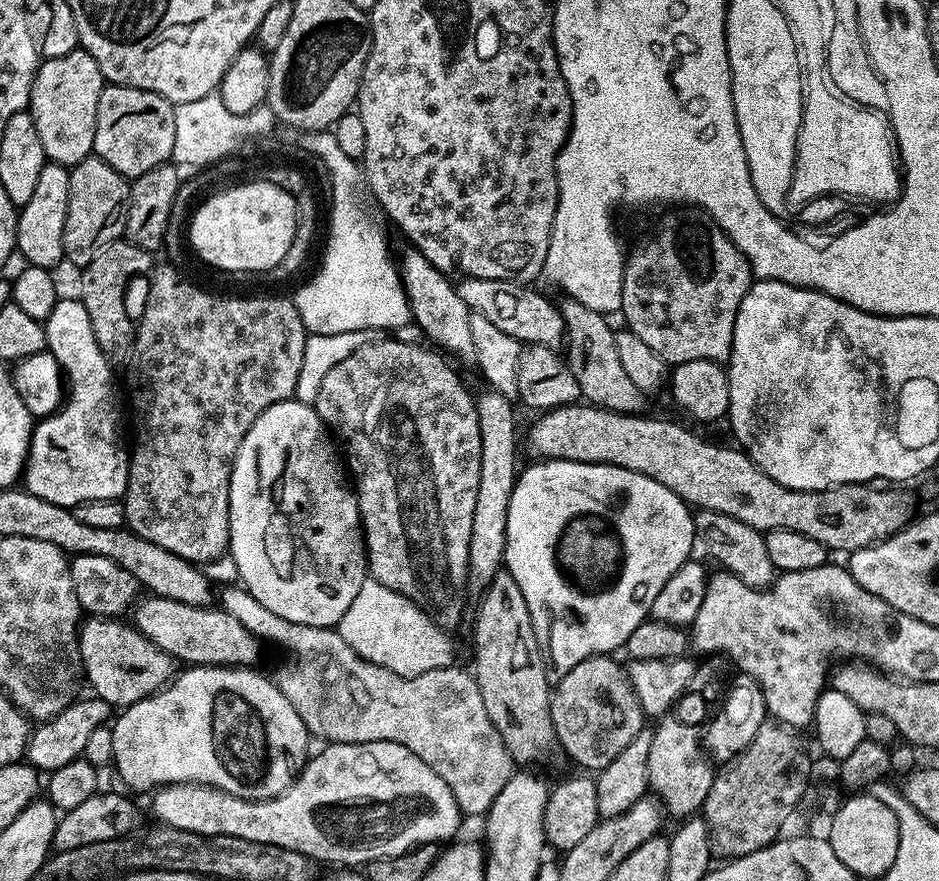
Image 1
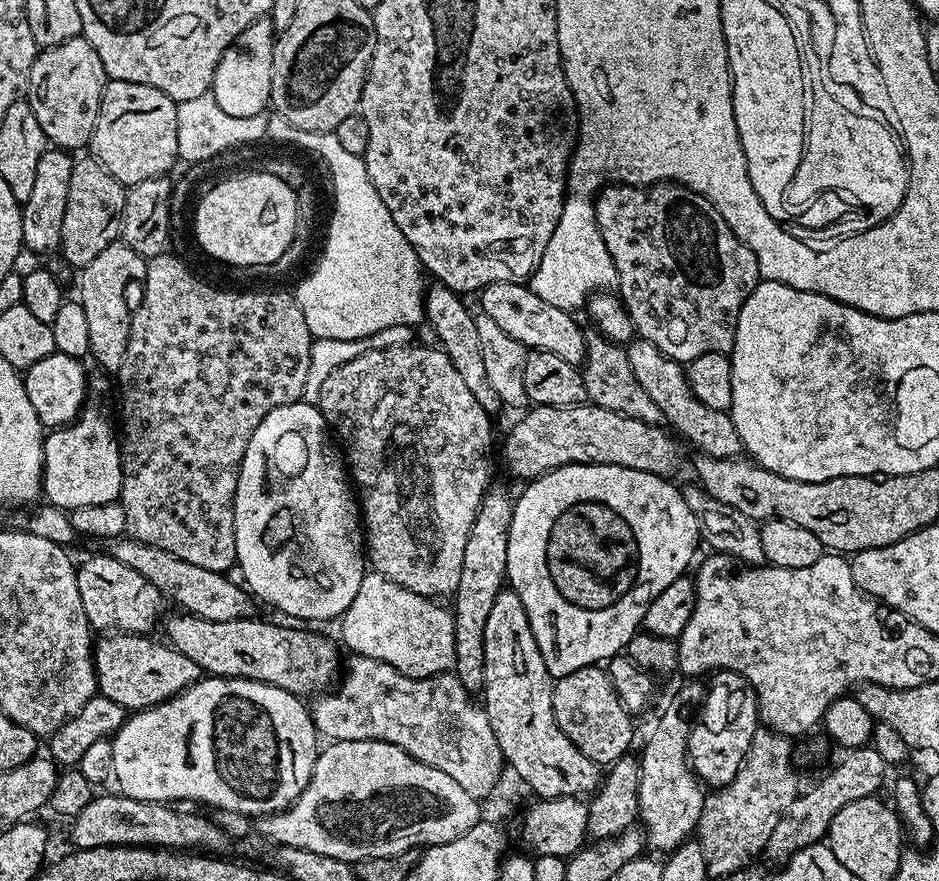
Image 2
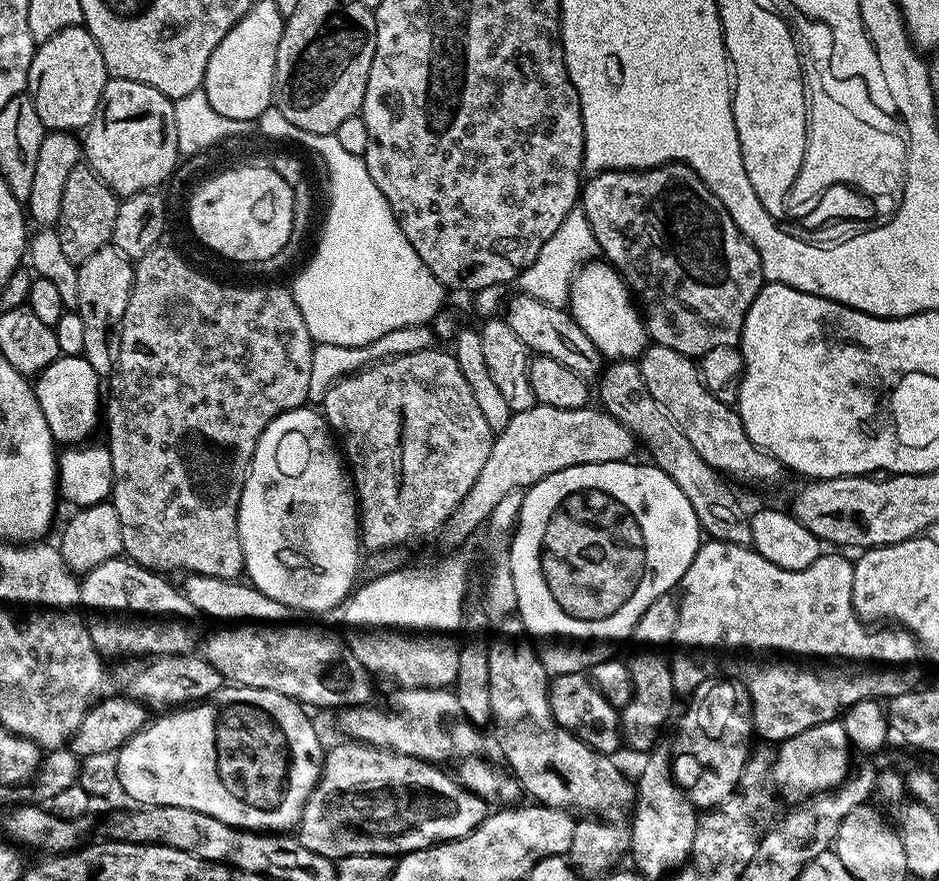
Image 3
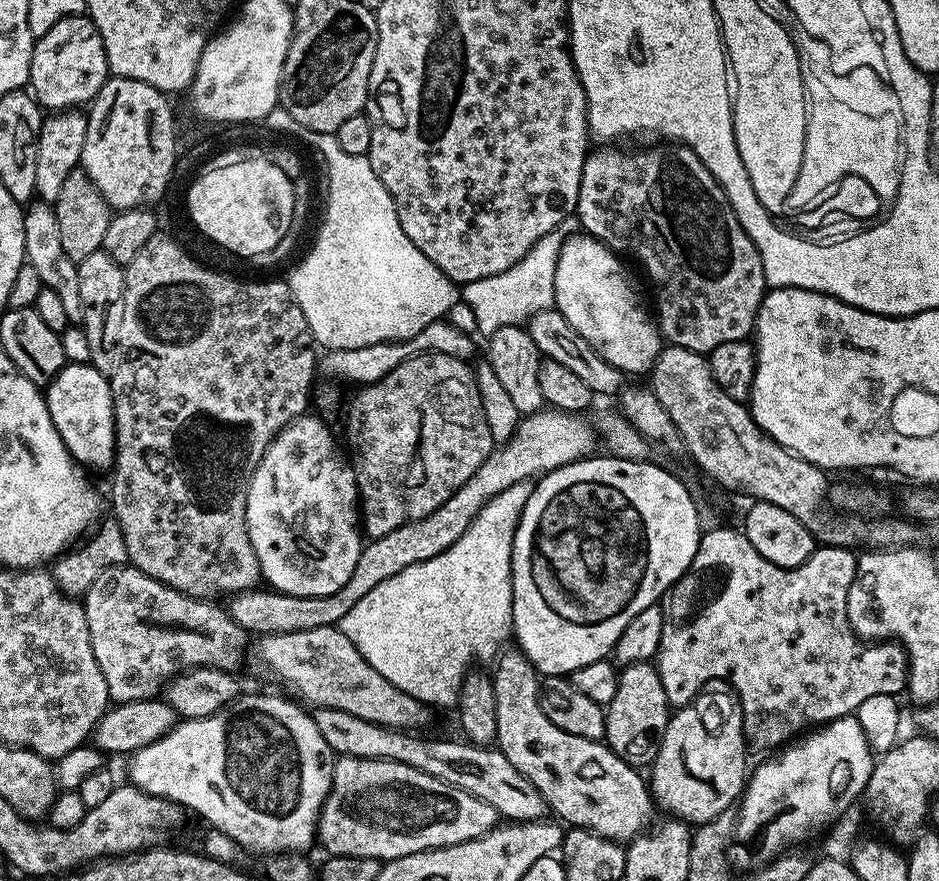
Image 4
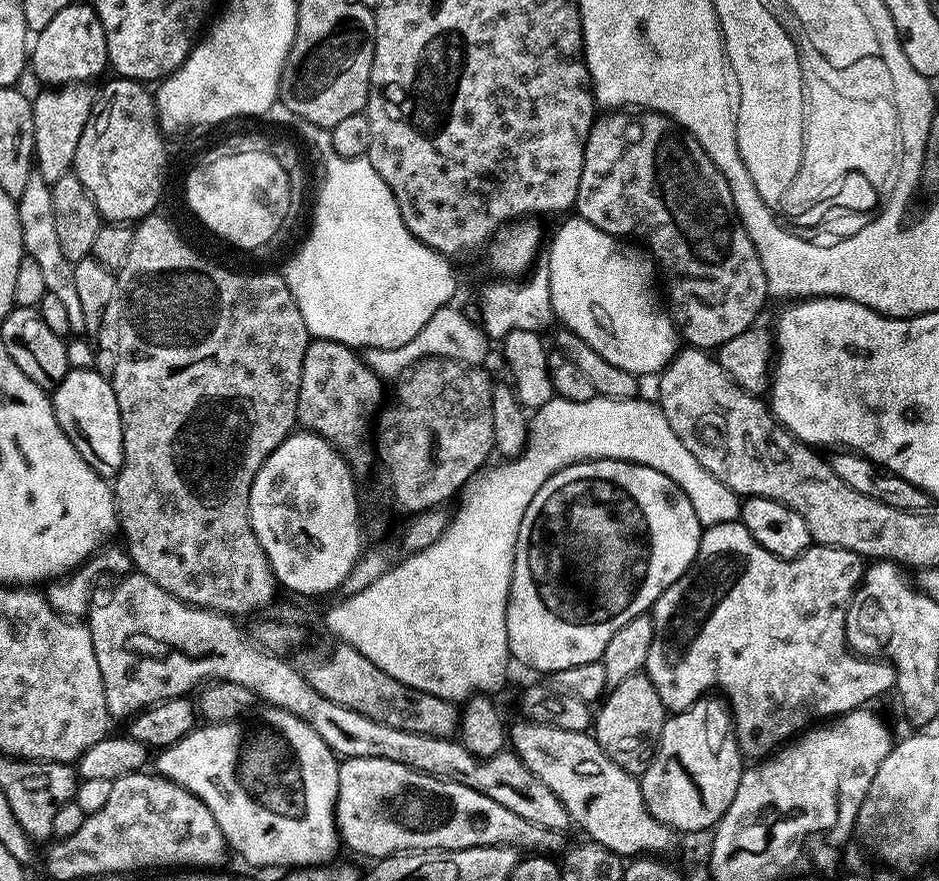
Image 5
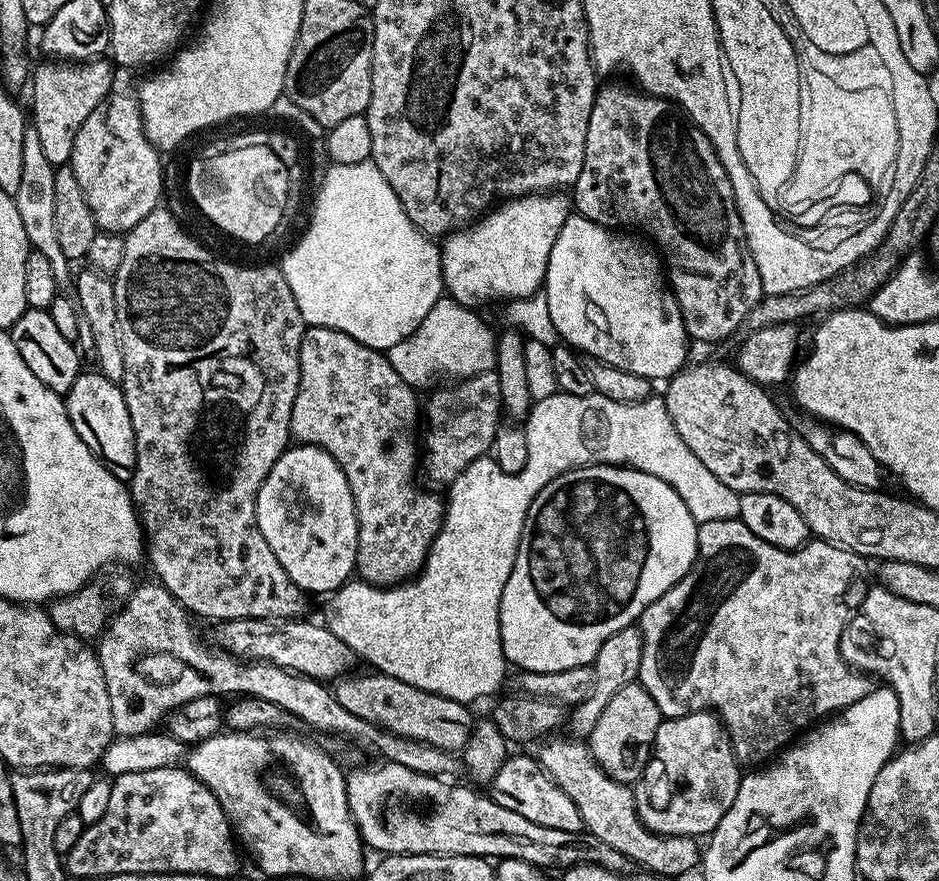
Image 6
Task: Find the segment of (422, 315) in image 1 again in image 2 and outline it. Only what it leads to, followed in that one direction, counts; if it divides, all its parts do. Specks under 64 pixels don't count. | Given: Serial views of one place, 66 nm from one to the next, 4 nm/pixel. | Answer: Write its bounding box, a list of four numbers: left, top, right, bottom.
[424,283,502,414]

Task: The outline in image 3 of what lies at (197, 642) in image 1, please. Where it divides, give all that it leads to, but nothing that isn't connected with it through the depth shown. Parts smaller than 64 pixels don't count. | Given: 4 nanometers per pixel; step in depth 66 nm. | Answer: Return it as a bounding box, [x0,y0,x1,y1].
[199,622,372,710]

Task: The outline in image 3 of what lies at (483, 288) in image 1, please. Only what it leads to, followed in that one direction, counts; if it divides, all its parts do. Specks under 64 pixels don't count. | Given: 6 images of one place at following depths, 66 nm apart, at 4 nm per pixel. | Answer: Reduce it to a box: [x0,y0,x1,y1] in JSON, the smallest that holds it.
[502,295,605,381]

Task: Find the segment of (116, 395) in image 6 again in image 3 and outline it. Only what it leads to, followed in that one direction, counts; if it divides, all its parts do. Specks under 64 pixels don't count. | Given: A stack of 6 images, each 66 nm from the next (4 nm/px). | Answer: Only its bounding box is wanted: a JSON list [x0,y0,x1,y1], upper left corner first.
[34,354,102,446]

